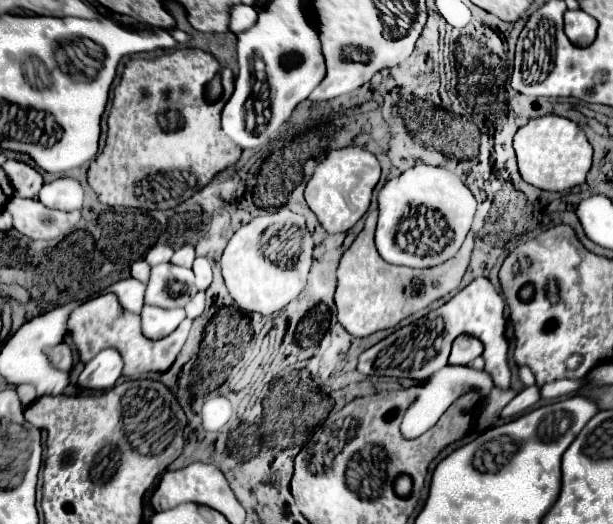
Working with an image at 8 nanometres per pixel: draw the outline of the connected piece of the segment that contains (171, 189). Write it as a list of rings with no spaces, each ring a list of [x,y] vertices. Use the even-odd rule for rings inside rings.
[[[182,48],[182,50],[176,50],[176,52],[170,52],[170,54],[164,54],[156,60],[144,60],[144,58],[132,58],[124,64],[124,74],[122,74],[122,80],[120,84],[116,86],[114,90],[114,100],[112,100],[112,110],[110,110],[110,116],[108,116],[108,140],[106,140],[106,146],[102,150],[100,156],[96,156],[92,162],[90,162],[90,168],[88,168],[88,184],[92,186],[92,190],[98,194],[98,200],[106,206],[126,206],[126,208],[144,208],[144,210],[168,210],[168,208],[174,208],[178,206],[180,202],[188,200],[194,196],[194,190],[202,190],[218,172],[226,170],[228,166],[236,164],[240,154],[242,154],[242,148],[238,144],[234,144],[232,140],[228,140],[228,136],[224,136],[222,128],[220,128],[220,112],[224,108],[224,104],[228,102],[228,98],[232,96],[234,92],[234,74],[230,68],[222,66],[216,62],[216,58],[210,54],[210,52],[204,52],[204,50],[194,50],[194,48]],[[220,74],[222,78],[222,92],[220,94],[214,94],[208,90],[208,84],[212,82],[212,78]]]

